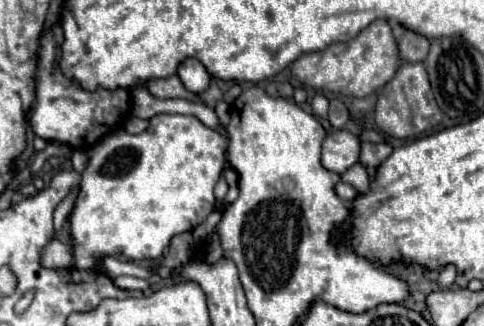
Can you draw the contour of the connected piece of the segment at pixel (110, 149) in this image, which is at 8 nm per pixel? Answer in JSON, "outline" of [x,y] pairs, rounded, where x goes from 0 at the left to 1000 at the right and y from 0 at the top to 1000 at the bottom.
{"outline":[[[329,347],[308,371],[308,390],[287,414],[271,414],[262,402],[238,402],[238,408],[225,408],[221,420],[209,420],[184,457],[184,506],[171,525],[171,555],[163,567],[163,598],[159,598],[159,610],[151,623],[151,641],[143,653],[143,752],[147,752],[151,819],[155,825],[196,825],[196,813],[217,788],[258,788],[267,801],[324,801],[324,794],[333,794],[337,770],[349,752],[357,721],[403,702],[444,641],[448,617],[444,617],[444,598],[440,598],[440,574],[444,574],[444,561],[448,561],[448,549],[461,525],[461,506],[465,506],[465,463],[469,463],[469,426],[457,420],[448,402],[432,396],[428,383],[419,383],[403,353]]]}

